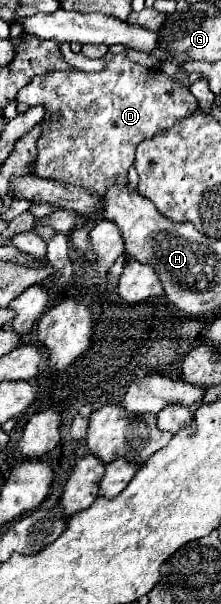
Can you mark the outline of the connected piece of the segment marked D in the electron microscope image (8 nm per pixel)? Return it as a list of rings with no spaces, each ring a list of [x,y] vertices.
[[[107,52],[103,60],[105,68],[101,72],[83,72],[79,68],[47,72],[41,78],[33,78],[17,94],[17,102],[25,102],[29,106],[43,104],[47,108],[45,120],[47,124],[53,124],[43,134],[43,140],[39,140],[35,174],[47,180],[93,190],[93,194],[97,196],[105,196],[107,188],[113,184],[127,184],[127,172],[133,166],[135,148],[143,140],[153,138],[157,132],[171,128],[173,124],[191,116],[199,108],[189,88],[171,80],[165,72],[143,68],[141,64],[131,62],[125,54]]]

